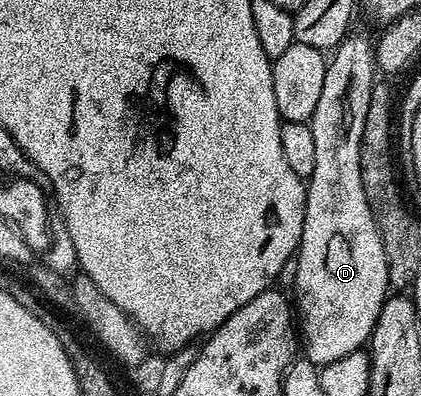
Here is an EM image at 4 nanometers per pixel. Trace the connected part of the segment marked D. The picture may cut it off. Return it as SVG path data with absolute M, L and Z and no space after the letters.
M349 35L330 54L321 99L317 99L317 111L313 111L309 122L317 150L317 167L313 167L313 175L306 182L307 206L296 256L293 301L301 322L302 356L317 367L360 352L370 342L377 315L381 315L381 307L389 296L383 240L361 183L361 135L365 131L365 115L369 115L369 99L377 84L375 46L372 38L355 36Z

